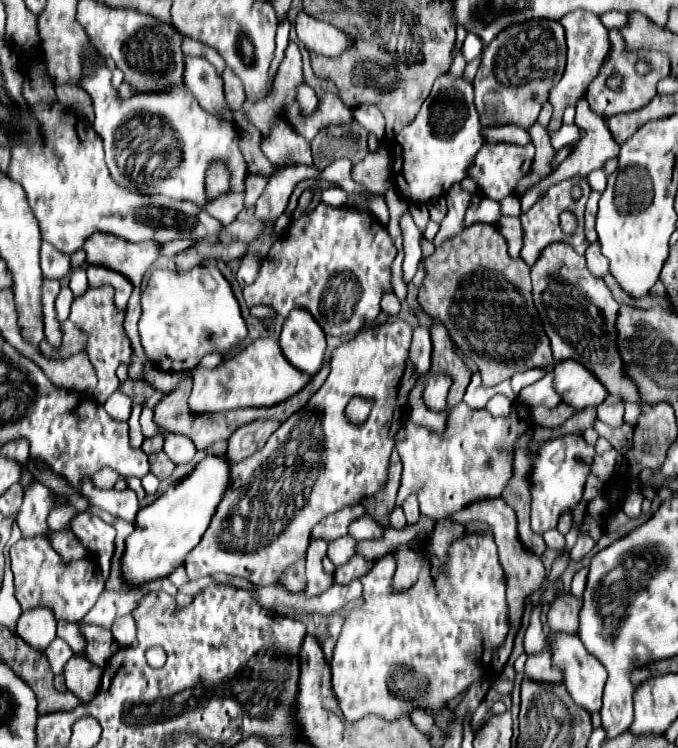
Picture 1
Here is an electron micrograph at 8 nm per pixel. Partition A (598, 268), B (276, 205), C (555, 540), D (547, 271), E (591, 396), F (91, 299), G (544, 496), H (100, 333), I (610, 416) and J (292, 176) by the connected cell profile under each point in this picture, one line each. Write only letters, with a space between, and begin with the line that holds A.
A
B J
C
D
E
F H
G
I

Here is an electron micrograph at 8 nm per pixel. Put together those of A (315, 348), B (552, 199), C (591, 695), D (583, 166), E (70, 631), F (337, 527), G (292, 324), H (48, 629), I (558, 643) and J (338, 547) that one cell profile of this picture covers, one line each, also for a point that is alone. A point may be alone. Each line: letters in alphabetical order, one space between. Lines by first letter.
A G
B
C I
D
E
F
H
J

